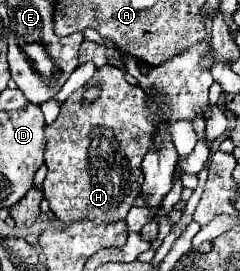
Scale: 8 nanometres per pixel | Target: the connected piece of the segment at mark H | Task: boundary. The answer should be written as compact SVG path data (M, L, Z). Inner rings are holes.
M100 67L96 75L82 89L74 91L64 103L58 119L52 125L46 125L46 179L44 179L44 197L50 203L54 215L64 223L90 219L96 225L116 223L126 219L128 211L134 205L134 199L140 195L142 187L142 159L149 151L154 151L154 125L156 111L148 103L146 91L136 85L130 85L124 79L124 73L118 67ZM90 85L100 87L100 95L92 103L84 103L84 93Z

